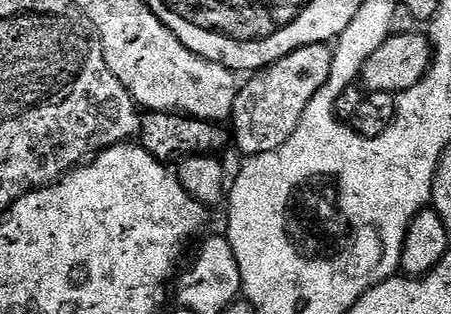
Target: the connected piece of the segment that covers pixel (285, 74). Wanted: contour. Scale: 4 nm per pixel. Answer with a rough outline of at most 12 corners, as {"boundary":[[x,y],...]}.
{"boundary":[[333,46],[296,49],[239,86],[246,157],[280,149],[332,73]]}

